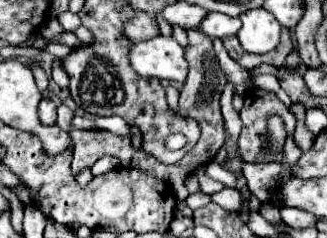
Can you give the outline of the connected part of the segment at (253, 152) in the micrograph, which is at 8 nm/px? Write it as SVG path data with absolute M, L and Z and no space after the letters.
M253 90L249 96L245 96L245 104L239 114L243 120L239 148L243 160L247 162L263 162L259 150L263 146L263 140L267 140L267 116L271 114L281 116L288 135L293 132L297 122L290 110L275 96L275 92L267 90Z

